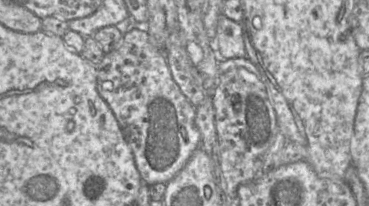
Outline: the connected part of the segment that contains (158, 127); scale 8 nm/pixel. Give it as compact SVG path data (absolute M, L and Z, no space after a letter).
M132 27L124 33L120 45L115 50L106 53L103 60L98 65L94 65L94 67L97 93L113 112L119 126L119 130L133 156L133 160L142 183L147 185L167 183L184 168L192 154L200 146L201 136L195 124L196 108L188 101L188 99L181 92L178 84L174 81L165 54L151 40L148 32L146 31L146 27Z

